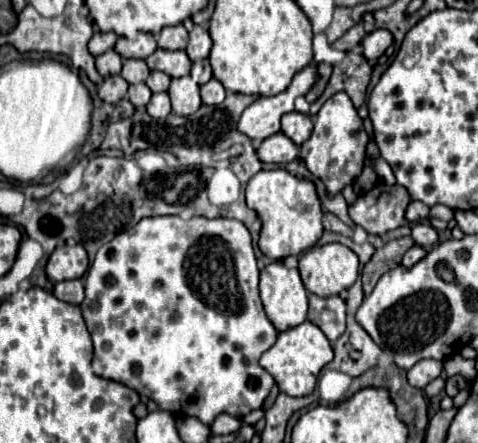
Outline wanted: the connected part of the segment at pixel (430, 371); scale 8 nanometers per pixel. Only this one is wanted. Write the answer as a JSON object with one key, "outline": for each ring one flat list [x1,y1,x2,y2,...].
{"outline":[[419,360,413,368,407,370,407,380,415,388,425,388,431,380,435,380,443,370,443,362,439,360]]}

